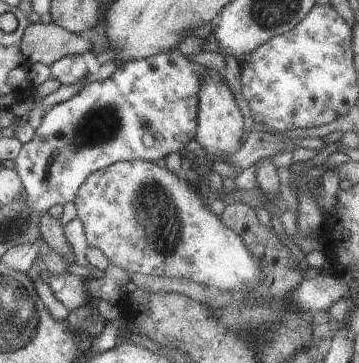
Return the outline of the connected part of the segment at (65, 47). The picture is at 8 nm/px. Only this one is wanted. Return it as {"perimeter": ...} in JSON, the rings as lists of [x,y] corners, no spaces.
{"perimeter":[[[47,19],[29,24],[20,45],[27,64],[44,63],[48,66],[67,56],[84,55],[92,49],[92,41],[82,34],[68,32]]]}

